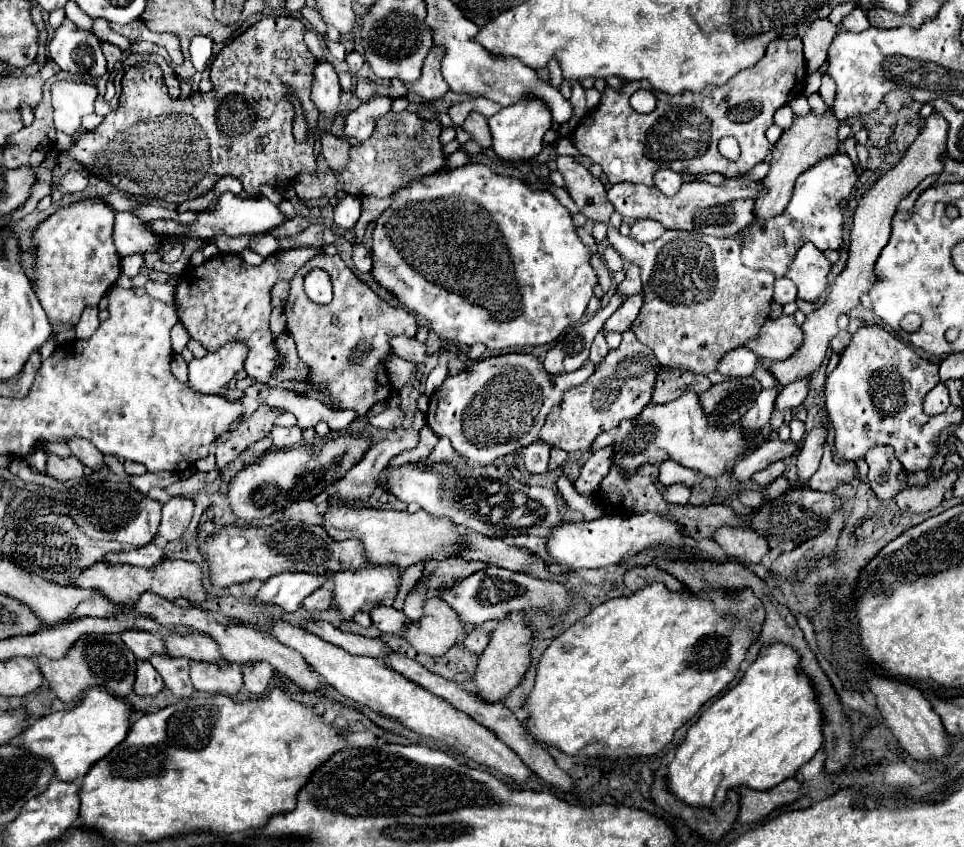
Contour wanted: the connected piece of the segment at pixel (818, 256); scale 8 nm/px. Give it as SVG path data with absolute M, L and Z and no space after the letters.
M805 244L787 270L787 276L797 286L797 298L817 302L829 288L829 270L831 262L825 258L825 254L819 252L813 244Z

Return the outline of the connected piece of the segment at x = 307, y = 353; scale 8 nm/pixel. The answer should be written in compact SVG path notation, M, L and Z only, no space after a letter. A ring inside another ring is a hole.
M327 254L311 258L293 276L289 300L283 312L287 316L287 332L297 344L297 354L309 368L307 378L303 378L303 384L309 386L309 390L303 390L305 396L325 402L329 408L355 410L359 416L367 414L375 402L389 400L391 382L387 360L393 356L389 340L395 336L415 336L417 322L413 314L405 308L389 306L359 280L339 256ZM311 268L323 268L331 274L333 300L327 306L317 306L303 290L303 278ZM323 390L327 390L329 396L325 396Z

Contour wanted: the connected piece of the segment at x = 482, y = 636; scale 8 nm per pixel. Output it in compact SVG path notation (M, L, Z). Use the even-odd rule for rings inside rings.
M477 626L477 628L471 632L471 636L465 638L463 646L465 646L469 652L475 652L475 656L481 656L483 650L485 650L485 646L487 646L487 642L489 642L489 634L487 634L483 628Z

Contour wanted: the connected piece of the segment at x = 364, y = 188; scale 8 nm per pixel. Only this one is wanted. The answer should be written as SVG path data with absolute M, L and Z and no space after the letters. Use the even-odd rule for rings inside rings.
M389 112L375 122L375 132L349 152L347 168L335 176L325 188L325 174L303 174L293 182L293 190L301 200L333 198L337 190L343 190L353 196L377 196L385 198L403 188L409 180L431 176L445 166L445 156L441 152L441 124L421 120L415 112Z

